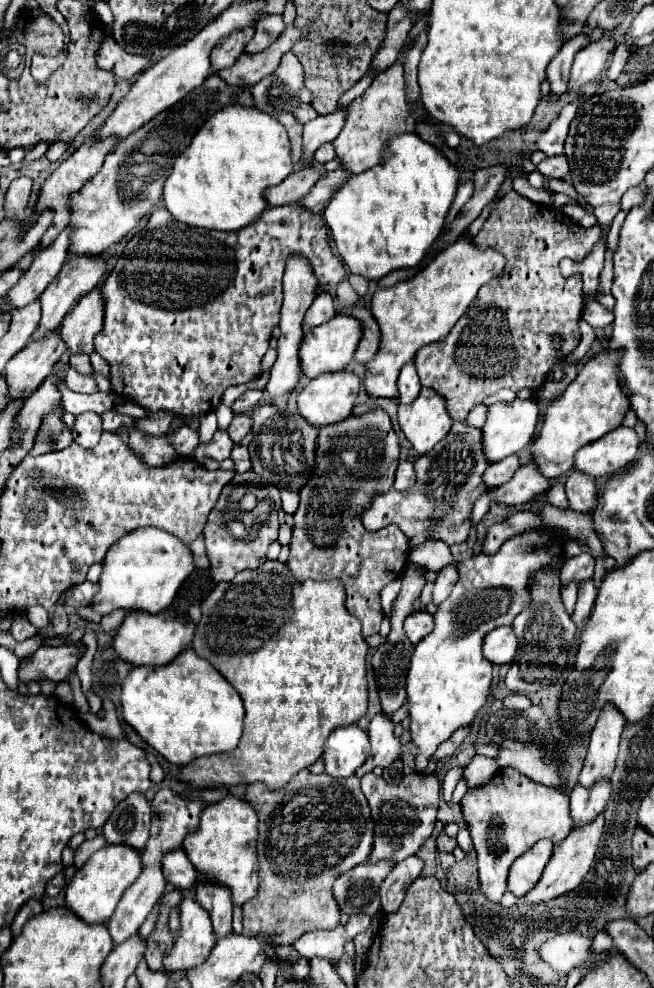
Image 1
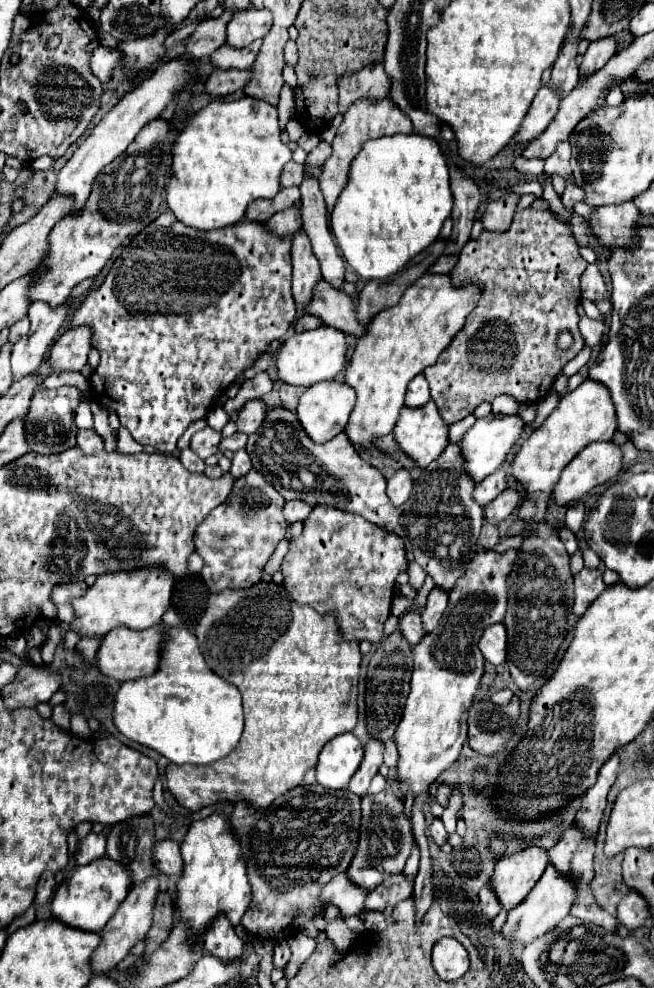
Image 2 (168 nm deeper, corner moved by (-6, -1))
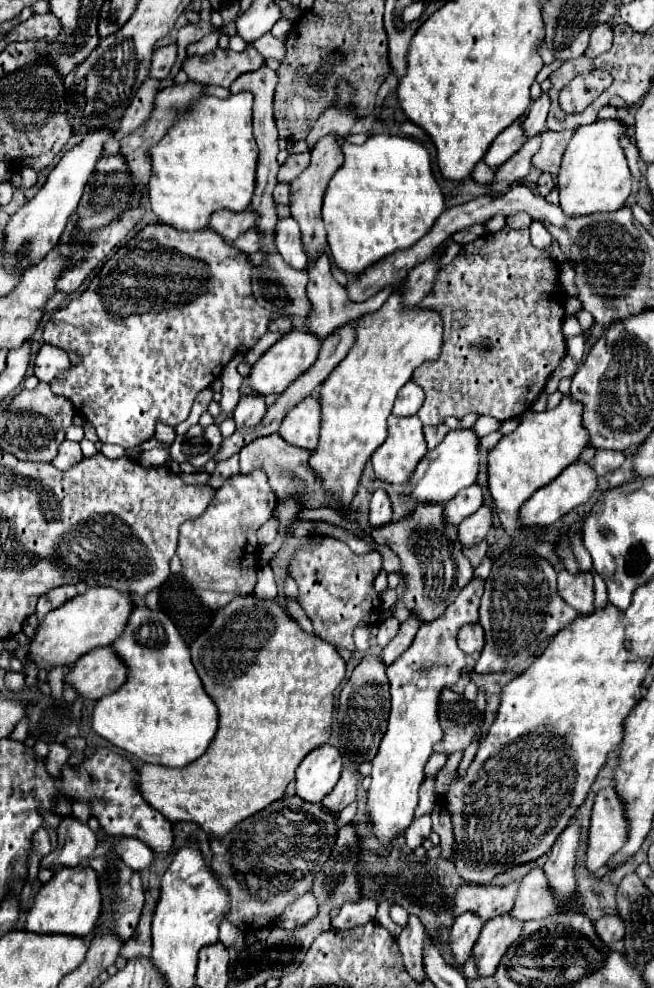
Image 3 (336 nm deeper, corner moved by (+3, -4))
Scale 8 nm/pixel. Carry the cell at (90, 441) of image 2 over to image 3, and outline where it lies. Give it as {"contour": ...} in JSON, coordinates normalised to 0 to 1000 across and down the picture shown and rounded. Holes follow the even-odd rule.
{"contour":[[[99,445],[90,451],[90,457],[87,457],[87,462],[84,462],[84,466],[78,470],[84,474],[90,474],[90,476],[106,476],[112,470],[118,470],[124,466],[127,466],[127,462],[124,462],[121,449],[112,449],[109,445]]]}

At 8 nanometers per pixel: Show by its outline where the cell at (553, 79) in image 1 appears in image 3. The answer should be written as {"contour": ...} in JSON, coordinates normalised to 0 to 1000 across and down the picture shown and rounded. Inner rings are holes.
{"contour":[[[797,123],[781,126],[778,130],[772,130],[772,134],[766,134],[766,138],[760,138],[760,142],[754,142],[754,146],[739,158],[739,164],[748,170],[760,172],[769,164],[775,164],[797,150],[797,146],[803,146],[803,142],[806,138],[800,138],[797,134]]]}

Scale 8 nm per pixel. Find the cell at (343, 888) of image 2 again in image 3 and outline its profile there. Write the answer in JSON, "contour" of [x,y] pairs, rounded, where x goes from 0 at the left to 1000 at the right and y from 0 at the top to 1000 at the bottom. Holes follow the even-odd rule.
{"contour":[[[476,903],[454,909],[448,915],[442,915],[433,923],[433,939],[448,941],[466,933],[472,933],[485,925],[485,911]]]}

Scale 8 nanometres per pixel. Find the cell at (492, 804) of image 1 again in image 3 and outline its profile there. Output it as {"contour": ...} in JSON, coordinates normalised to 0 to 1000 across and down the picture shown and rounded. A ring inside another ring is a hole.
{"contour":[[[720,923],[696,929],[687,945],[687,955],[699,978],[708,978],[720,968],[720,962],[723,962],[723,955],[729,953],[735,937],[739,937],[739,931],[732,931],[732,927],[723,927]]]}

